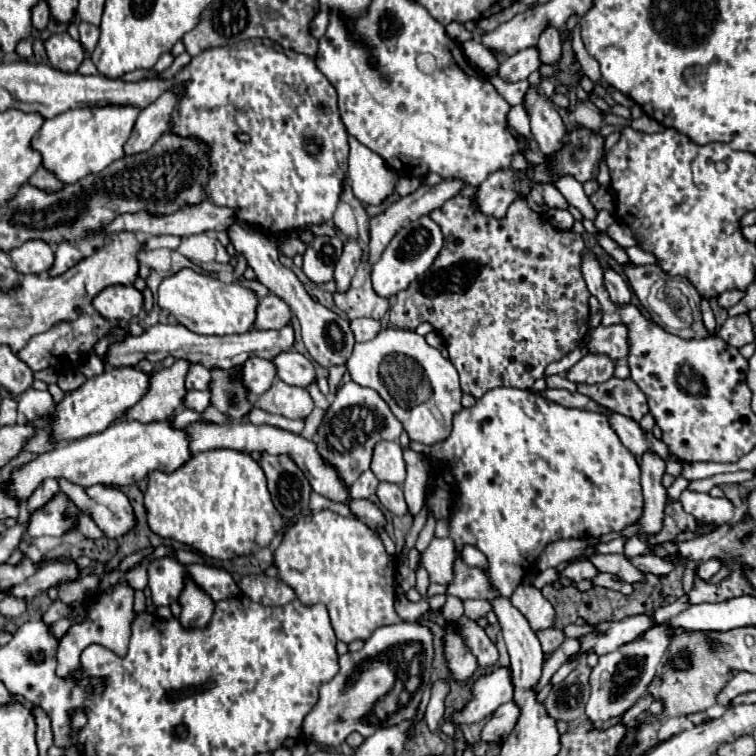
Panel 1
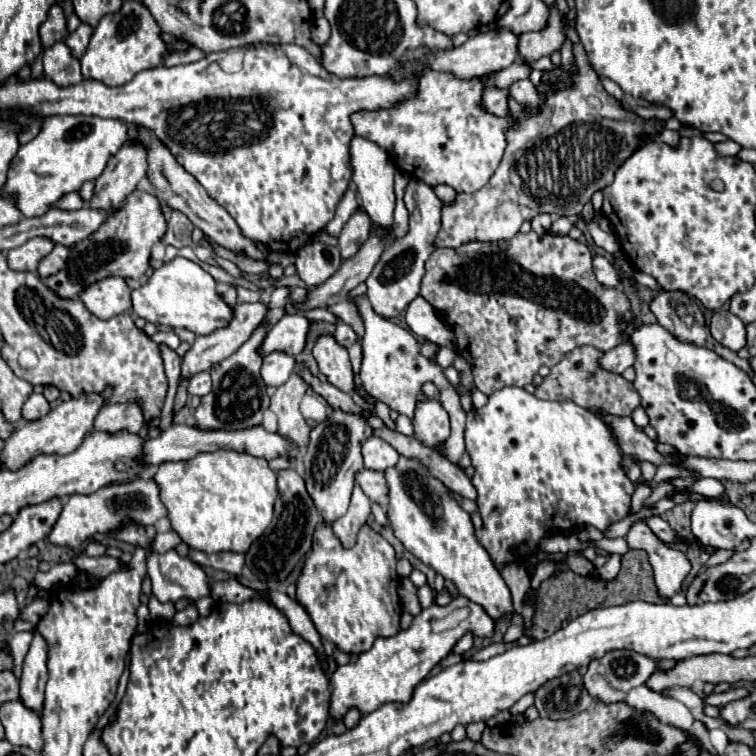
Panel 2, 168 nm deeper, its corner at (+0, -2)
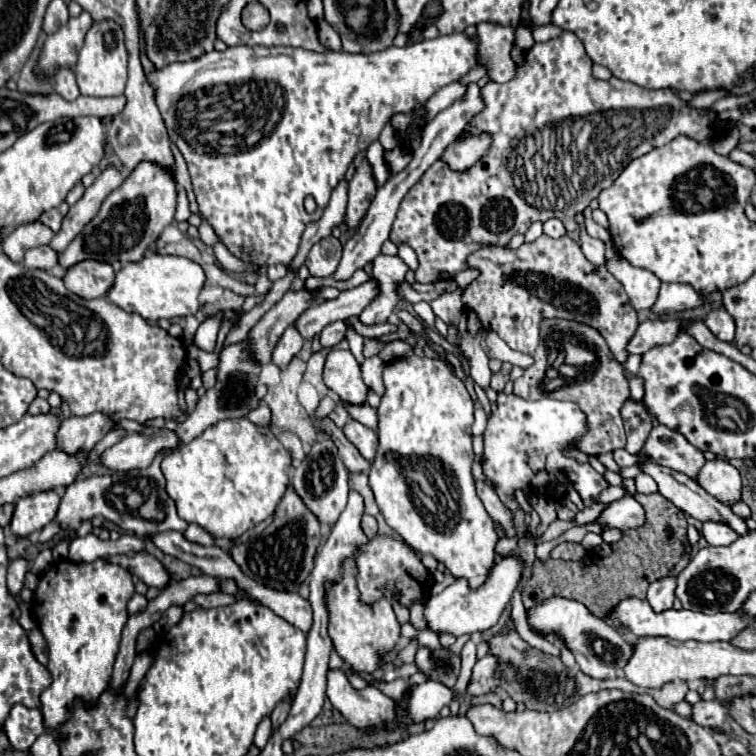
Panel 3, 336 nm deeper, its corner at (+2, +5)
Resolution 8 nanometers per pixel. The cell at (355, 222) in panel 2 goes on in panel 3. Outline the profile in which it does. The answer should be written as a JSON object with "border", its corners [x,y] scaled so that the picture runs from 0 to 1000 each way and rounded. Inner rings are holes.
{"border":[[[478,210],[467,237],[462,239],[462,271],[459,271],[456,295],[464,303],[475,298],[475,292],[485,282],[496,255],[499,255],[499,242],[493,237],[493,224],[485,210]]]}

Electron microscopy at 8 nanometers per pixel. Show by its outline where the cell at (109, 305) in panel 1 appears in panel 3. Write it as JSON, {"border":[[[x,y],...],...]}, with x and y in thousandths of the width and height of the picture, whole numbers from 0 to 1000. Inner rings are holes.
{"border":[[[112,343],[94,351],[86,358],[83,374],[99,390],[112,396],[126,396],[126,393],[139,393],[144,377],[149,377],[149,361],[152,358],[144,348]]]}

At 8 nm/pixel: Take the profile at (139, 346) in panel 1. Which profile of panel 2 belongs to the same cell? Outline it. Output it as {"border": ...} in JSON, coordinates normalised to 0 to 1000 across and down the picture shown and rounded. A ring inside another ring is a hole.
{"border":[[[374,418],[358,437],[351,442],[351,450],[345,452],[345,471],[353,471],[358,466],[380,466],[382,471],[393,471],[403,458],[409,423],[401,418]]]}

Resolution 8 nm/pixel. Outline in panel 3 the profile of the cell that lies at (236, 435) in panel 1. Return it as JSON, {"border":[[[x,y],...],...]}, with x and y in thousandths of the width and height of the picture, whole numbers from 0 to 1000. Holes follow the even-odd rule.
{"border":[[[210,567],[205,575],[192,578],[187,573],[176,573],[163,578],[157,586],[134,599],[131,612],[147,623],[171,623],[197,618],[202,604],[213,594],[231,594],[237,589],[234,575],[221,567]]]}

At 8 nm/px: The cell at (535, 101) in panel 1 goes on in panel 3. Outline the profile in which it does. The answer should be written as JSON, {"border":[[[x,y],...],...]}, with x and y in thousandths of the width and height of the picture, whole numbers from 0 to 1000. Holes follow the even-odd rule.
{"border":[[[636,30],[631,33],[634,41],[634,62],[631,62],[631,78],[634,86],[644,94],[649,107],[671,110],[671,104],[679,104],[681,83],[673,73],[673,67],[681,60],[681,36],[663,36],[652,30]]]}

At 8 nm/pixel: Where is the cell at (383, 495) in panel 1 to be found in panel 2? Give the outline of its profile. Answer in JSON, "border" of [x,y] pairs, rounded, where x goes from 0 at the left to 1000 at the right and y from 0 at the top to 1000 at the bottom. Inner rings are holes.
{"border":[[[480,622],[472,630],[472,640],[478,643],[478,648],[485,653],[485,659],[501,669],[512,669],[515,667],[515,648],[512,648],[512,635],[504,624],[491,624],[491,622]]]}

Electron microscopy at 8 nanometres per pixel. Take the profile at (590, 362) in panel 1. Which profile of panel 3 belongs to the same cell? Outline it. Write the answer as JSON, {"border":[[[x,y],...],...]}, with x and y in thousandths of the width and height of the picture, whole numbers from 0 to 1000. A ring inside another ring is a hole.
{"border":[[[890,422],[890,425],[853,425],[843,433],[840,446],[832,451],[832,467],[856,467],[864,459],[872,456],[885,456],[896,448],[896,443],[903,438],[906,425]]]}

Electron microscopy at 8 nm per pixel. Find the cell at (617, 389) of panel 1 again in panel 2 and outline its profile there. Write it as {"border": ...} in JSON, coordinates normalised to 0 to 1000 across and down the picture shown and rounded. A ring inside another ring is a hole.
{"border":[[[766,458],[761,466],[753,466],[737,484],[729,487],[729,495],[718,500],[718,505],[710,511],[708,524],[716,529],[755,529],[771,540],[798,540],[808,548],[824,548],[832,550],[840,540],[848,537],[845,521],[840,519],[837,508],[824,503],[819,495],[798,492],[790,481],[790,474],[795,466],[782,458]]]}

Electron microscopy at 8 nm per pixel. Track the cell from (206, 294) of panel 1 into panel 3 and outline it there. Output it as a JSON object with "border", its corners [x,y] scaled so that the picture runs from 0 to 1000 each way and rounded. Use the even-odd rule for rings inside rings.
{"border":[[[192,337],[181,348],[168,348],[152,361],[149,380],[142,388],[142,396],[160,406],[168,414],[184,414],[194,425],[208,422],[234,422],[258,417],[263,409],[263,385],[269,382],[271,361],[269,356],[245,343],[229,337]]]}

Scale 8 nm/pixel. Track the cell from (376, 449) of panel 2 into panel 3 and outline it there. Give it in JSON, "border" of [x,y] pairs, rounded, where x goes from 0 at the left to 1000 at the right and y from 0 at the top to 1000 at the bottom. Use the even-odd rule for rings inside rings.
{"border":[[[462,554],[459,562],[454,565],[454,573],[456,578],[475,594],[475,599],[491,610],[493,607],[493,599],[499,597],[499,573],[483,562],[478,562],[475,557],[470,554]]]}

